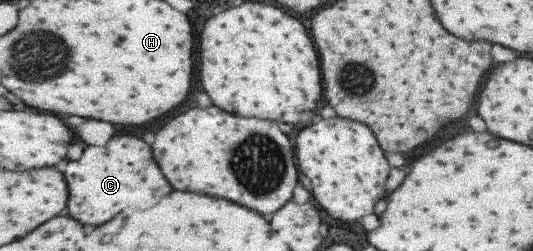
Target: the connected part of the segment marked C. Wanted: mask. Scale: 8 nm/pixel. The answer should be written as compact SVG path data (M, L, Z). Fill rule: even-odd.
M130 133L116 135L106 147L88 147L84 151L84 157L80 157L78 161L69 160L64 173L70 187L70 205L68 205L70 215L74 219L82 221L84 225L90 223L94 227L114 219L130 203L146 205L154 199L164 199L172 191L172 185L168 183L168 179L164 177L164 173L160 171L156 159L154 159L152 147L144 139L140 139L136 135L130 135Z

